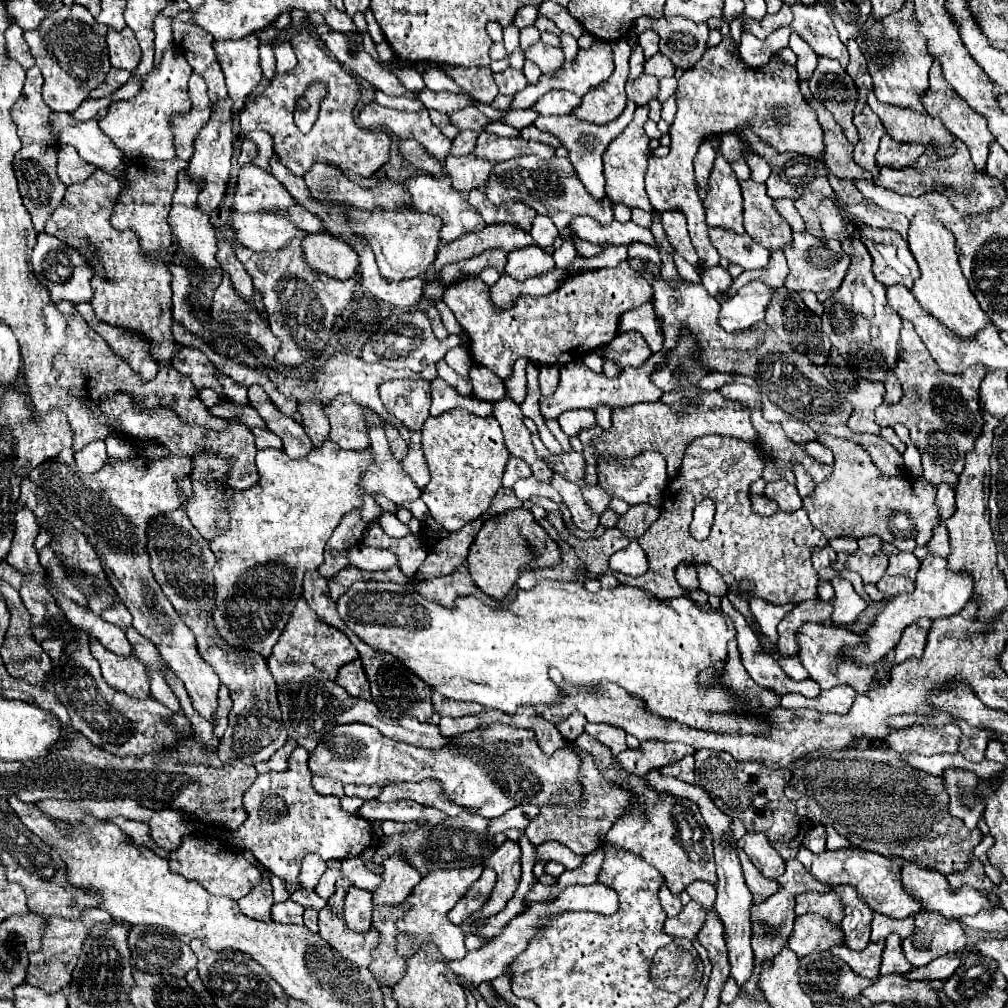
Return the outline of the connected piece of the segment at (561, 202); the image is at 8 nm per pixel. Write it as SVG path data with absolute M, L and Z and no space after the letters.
M520 156L506 162L496 162L490 180L482 188L482 194L494 204L524 202L532 206L538 214L550 216L558 230L564 230L574 216L590 216L600 224L610 224L614 220L612 202L604 198L604 202L598 204L574 174L574 168L568 158L554 156L550 160L542 160L538 156Z

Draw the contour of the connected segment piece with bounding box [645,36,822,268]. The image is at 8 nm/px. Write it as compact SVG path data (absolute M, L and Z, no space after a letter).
M726 36L718 46L708 48L702 60L694 68L686 70L678 80L678 112L670 126L670 154L648 158L645 189L658 212L680 210L686 216L692 244L698 250L700 264L704 268L716 266L720 256L710 244L710 226L706 224L704 206L698 198L696 180L692 176L698 146L718 134L750 128L776 152L798 152L822 160L822 126L818 124L808 100L802 96L798 80L796 68L778 60L776 56L772 56L772 60L760 68L746 66L738 56L732 38Z

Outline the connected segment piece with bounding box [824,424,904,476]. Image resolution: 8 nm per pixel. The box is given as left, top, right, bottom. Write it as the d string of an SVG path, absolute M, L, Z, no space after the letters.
M838 424L838 426L824 426L826 432L830 434L838 434L838 436L846 436L848 440L854 440L858 444L862 444L862 448L866 448L870 452L870 458L874 460L876 468L882 474L890 474L890 476L900 476L904 472L904 460L902 454L886 444L886 440L882 440L880 436L872 436L872 434L852 434L848 430L846 424Z

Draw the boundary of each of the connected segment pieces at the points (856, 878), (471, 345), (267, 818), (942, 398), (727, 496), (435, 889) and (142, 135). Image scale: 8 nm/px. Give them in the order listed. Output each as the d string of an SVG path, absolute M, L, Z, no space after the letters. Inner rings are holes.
M802 846L800 852L798 852L798 860L822 884L830 884L830 886L848 884L848 886L854 886L858 896L862 896L862 900L866 900L866 904L874 912L880 912L884 916L906 918L906 916L916 914L922 908L916 900L912 900L904 892L902 880L900 880L900 864L890 860L890 858L886 858L886 856L880 856L876 852L868 852L868 850L862 850L862 848L848 846L848 848L834 850L834 852L826 850L822 854L812 854L810 850L806 850Z
M624 260L614 268L570 274L548 296L520 296L508 308L496 308L492 304L490 286L478 276L454 284L454 288L446 290L442 300L466 332L468 350L474 362L484 364L504 380L512 374L512 366L518 358L528 358L536 364L562 366L576 356L610 344L618 334L620 316L650 298L652 288L648 282L644 282Z
M296 746L294 752L290 754L286 772L270 772L270 774L262 774L254 780L250 790L244 794L244 808L246 808L248 818L238 830L228 832L228 836L238 846L244 846L246 850L250 850L254 854L254 858L266 870L270 870L272 874L284 878L290 892L298 890L298 886L300 886L298 876L300 876L302 858L306 854L318 854L322 860L332 860L332 858L334 860L344 860L344 858L360 856L372 844L372 824L368 820L364 820L362 816L344 812L340 808L340 798L318 794L312 788L310 780L312 780L312 772L308 768L308 750L302 748L302 746Z
M904 320L904 326L900 330L900 362L896 364L894 374L902 384L902 398L896 404L878 406L876 424L882 428L892 428L894 424L904 424L910 430L910 440L916 448L920 448L928 456L934 456L934 460L938 464L942 464L946 470L962 474L964 456L966 456L966 452L970 452L970 448L974 448L974 440L982 434L982 428L984 428L984 418L982 418L982 410L978 404L978 388L986 376L986 368L974 366L962 374L942 372L938 368L938 364L934 364L930 352L922 344L922 340L916 336L912 324L908 320Z
M702 436L692 440L678 476L666 488L660 518L638 538L638 544L648 556L648 572L638 578L614 572L620 584L638 586L658 598L674 598L674 570L684 562L694 566L712 564L712 568L722 574L728 588L744 600L758 596L772 604L798 604L808 598L818 598L820 578L812 568L810 554L812 548L824 548L828 538L810 524L804 508L796 512L778 510L772 516L758 516L752 512L748 486L762 476L762 470L764 460L758 454L758 446L750 442L726 436ZM702 498L714 500L716 520L710 536L698 542L690 536L688 528L692 510Z
M470 866L470 868L458 868L458 870L434 870L430 874L426 874L420 884L412 890L410 898L406 898L406 902L412 906L412 910L398 920L398 954L410 958L414 952L418 952L418 948L422 946L422 942L434 942L438 946L438 950L448 958L448 960L462 960L464 958L464 930L456 924L450 922L448 912L454 908L454 904L466 894L466 890L470 888L470 884L474 880L478 880L478 876L482 874L482 866Z
M168 48L160 62L160 68L154 68L142 80L142 90L132 100L112 102L108 114L99 120L99 128L114 140L114 144L126 152L126 156L154 158L154 160L172 160L176 158L174 132L172 132L172 116L188 114L192 108L188 96L188 78L190 64L184 56L176 56L176 48Z

